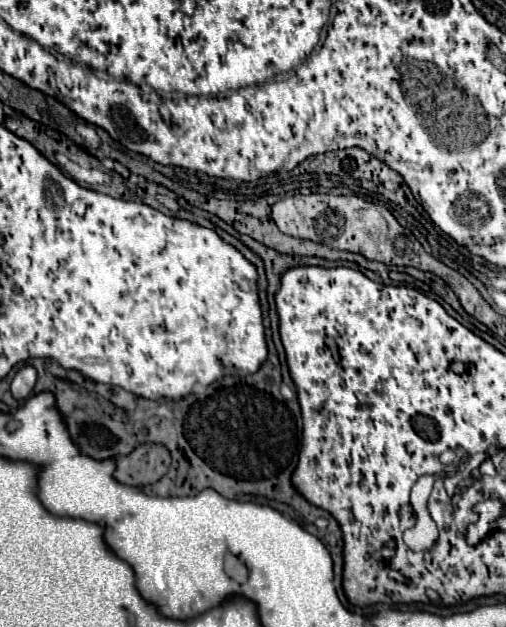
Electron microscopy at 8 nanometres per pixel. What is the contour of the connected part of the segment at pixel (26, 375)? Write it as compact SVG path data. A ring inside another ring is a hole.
M23 367L23 369L19 369L17 375L15 375L15 379L13 379L13 383L11 383L11 395L13 395L17 401L25 399L25 397L33 391L35 381L37 381L37 373L35 373L33 367Z

